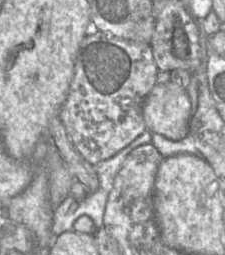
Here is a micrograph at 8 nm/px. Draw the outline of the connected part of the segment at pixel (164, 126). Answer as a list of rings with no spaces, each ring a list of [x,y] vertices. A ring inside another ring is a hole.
[[[169,82],[156,84],[142,106],[142,117],[148,131],[173,141],[189,135],[192,114],[187,90]]]

